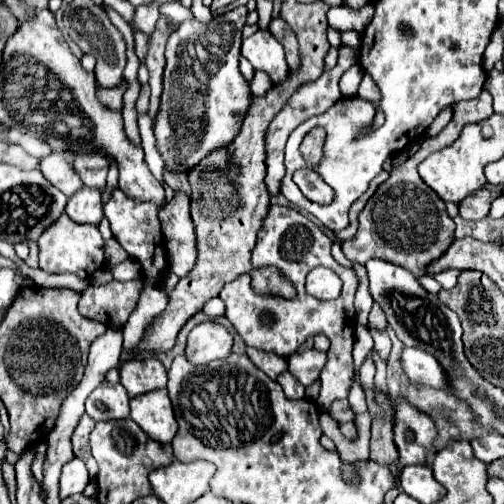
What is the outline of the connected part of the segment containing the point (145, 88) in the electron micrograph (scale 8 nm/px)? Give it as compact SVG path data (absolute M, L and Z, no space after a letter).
M148 83L141 86L140 95L136 101L135 108L138 114L144 114L148 112L150 101L150 86Z

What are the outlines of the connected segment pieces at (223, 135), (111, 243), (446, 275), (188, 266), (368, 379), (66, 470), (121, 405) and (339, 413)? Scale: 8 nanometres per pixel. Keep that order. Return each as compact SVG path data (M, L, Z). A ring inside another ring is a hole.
M238 6L214 16L208 26L198 20L184 22L168 38L162 106L154 124L156 146L168 170L190 170L238 134L250 104L248 82L238 70L238 48L242 44L246 14L246 6ZM206 48L212 54L206 54Z
M110 238L104 244L104 252L106 252L106 266L108 268L112 268L112 266L116 266L116 264L120 264L120 262L124 262L128 258L128 254L122 250L122 246L114 238Z
M444 270L444 272L438 272L434 278L442 284L442 288L444 288L444 290L448 290L448 288L454 288L458 274L460 274L458 270Z
M176 190L174 198L158 212L162 232L168 246L170 270L178 278L186 278L196 262L194 224L190 220L190 198L186 192Z
M366 358L366 362L360 368L360 384L364 389L374 387L374 364L370 358Z
M74 458L70 460L64 468L62 468L62 476L60 476L60 500L72 496L72 494L80 494L88 484L88 470L86 464L82 464L82 460Z
M100 384L86 400L86 414L98 420L120 420L130 416L128 394L122 384Z
M336 400L330 408L328 408L330 416L336 420L336 422L350 422L354 420L354 412L350 410L350 404L348 400Z

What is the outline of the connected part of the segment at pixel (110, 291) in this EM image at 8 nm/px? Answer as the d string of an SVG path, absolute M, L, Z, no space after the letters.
M112 280L106 286L88 286L80 298L80 314L106 324L108 328L122 328L128 320L128 314L138 302L142 280L116 282Z

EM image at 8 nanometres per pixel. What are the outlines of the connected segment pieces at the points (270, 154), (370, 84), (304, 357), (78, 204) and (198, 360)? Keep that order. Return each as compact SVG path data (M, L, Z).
M340 46L338 50L338 64L332 68L332 70L326 70L318 80L310 82L310 84L302 84L294 94L292 98L286 102L286 106L279 112L279 116L276 116L268 130L266 132L266 186L270 190L270 194L280 194L280 186L282 186L282 176L286 174L284 170L284 144L290 136L290 132L302 124L304 120L308 120L310 116L316 116L324 110L328 110L342 94L340 94L340 88L338 88L338 82L340 82L340 76L352 66L358 62L358 50L356 48L350 48L350 46Z
M364 76L362 78L362 84L358 86L358 96L366 96L372 102L376 102L380 98L378 96L378 86L374 84L374 80L370 76Z
M312 348L306 352L290 354L288 356L288 370L302 386L310 386L320 376L324 362L326 362L326 354Z
M82 188L78 190L66 204L66 214L74 222L82 224L94 224L98 226L100 220L104 218L102 204L100 204L100 190L94 188Z
M202 322L188 334L186 360L190 364L210 364L212 360L224 360L230 350L230 332L216 322Z

